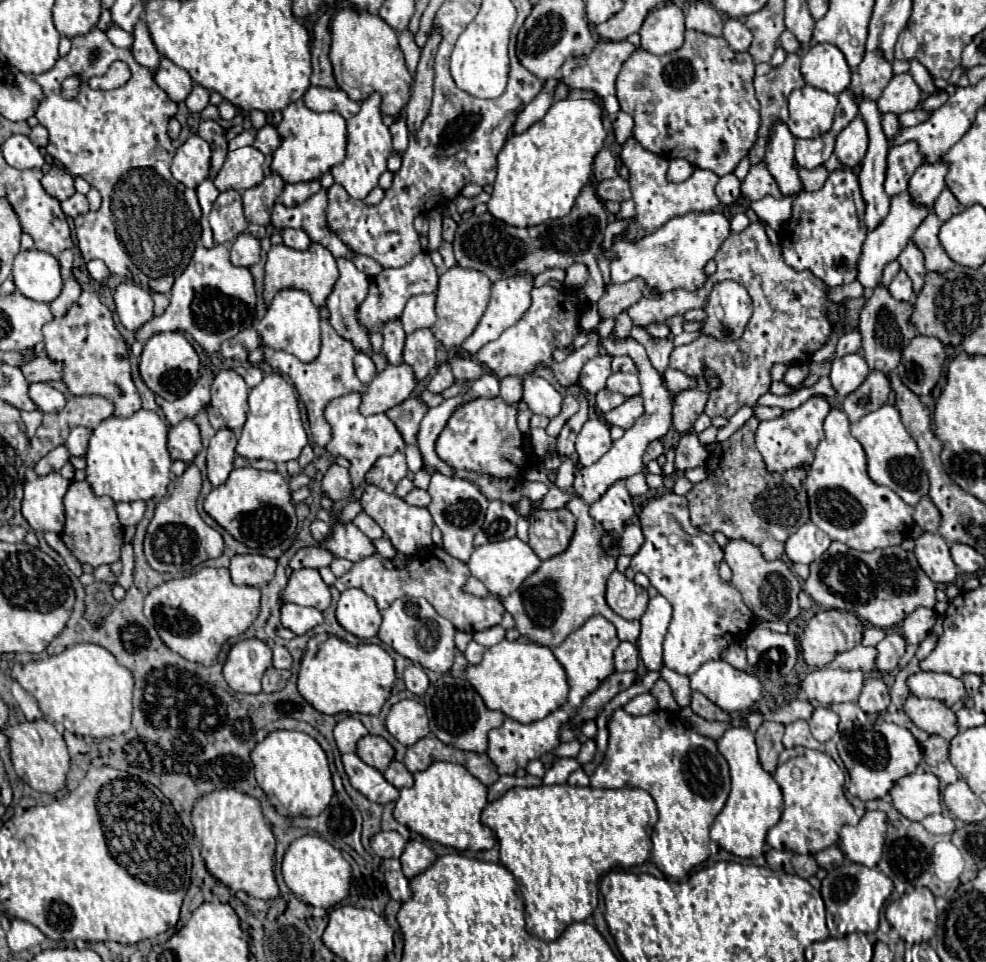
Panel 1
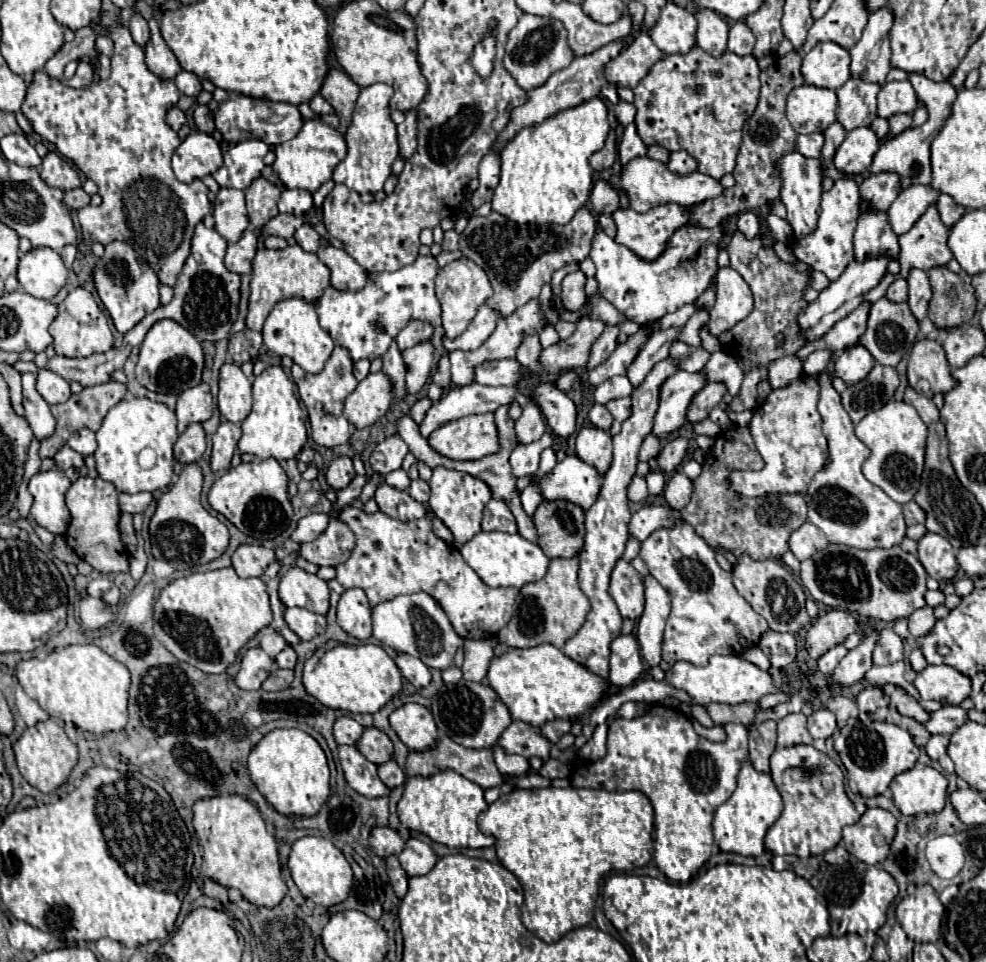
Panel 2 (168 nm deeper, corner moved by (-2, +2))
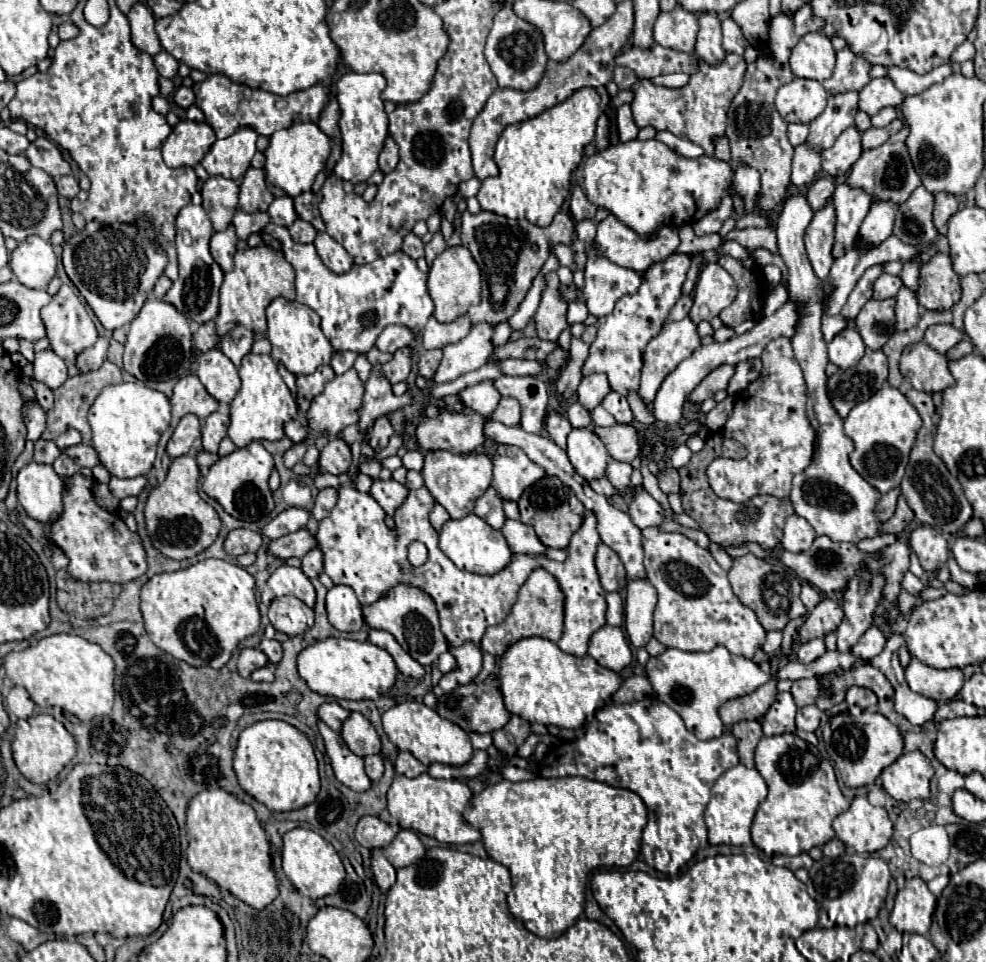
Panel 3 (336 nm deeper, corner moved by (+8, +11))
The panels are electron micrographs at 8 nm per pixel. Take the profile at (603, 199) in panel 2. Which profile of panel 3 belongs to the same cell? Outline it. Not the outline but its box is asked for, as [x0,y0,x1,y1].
[569,187,597,221]

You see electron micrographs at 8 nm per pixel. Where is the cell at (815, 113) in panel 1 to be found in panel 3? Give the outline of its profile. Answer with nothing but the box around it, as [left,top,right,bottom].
[775,79,827,123]

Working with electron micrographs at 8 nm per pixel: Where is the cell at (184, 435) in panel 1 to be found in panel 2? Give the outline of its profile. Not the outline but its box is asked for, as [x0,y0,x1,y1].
[173,424,207,464]

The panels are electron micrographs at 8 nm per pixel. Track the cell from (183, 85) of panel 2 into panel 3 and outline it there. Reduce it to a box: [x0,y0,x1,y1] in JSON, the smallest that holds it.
[153,51,179,79]

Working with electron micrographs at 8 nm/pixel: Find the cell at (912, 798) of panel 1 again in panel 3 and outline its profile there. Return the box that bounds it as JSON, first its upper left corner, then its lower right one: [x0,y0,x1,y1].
[879,751,933,801]

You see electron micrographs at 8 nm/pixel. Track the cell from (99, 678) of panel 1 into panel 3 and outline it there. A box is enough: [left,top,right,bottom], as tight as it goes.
[3,633,115,721]

